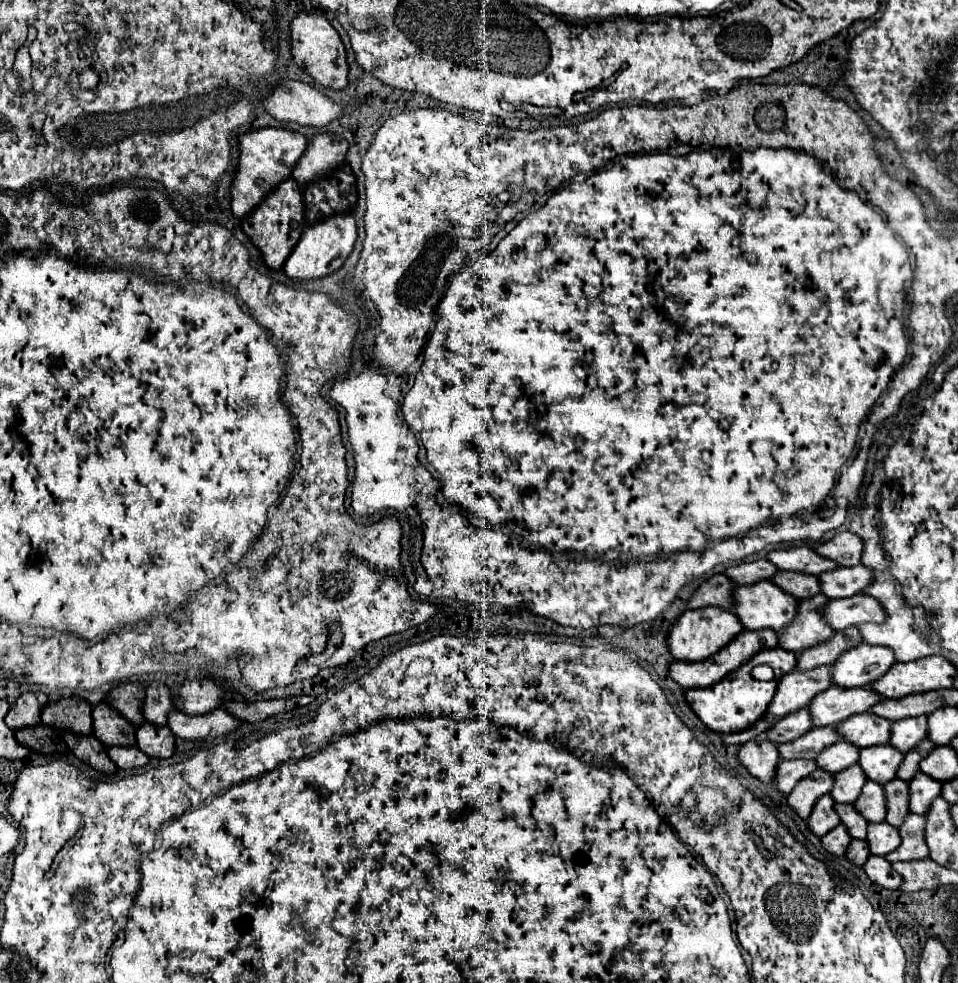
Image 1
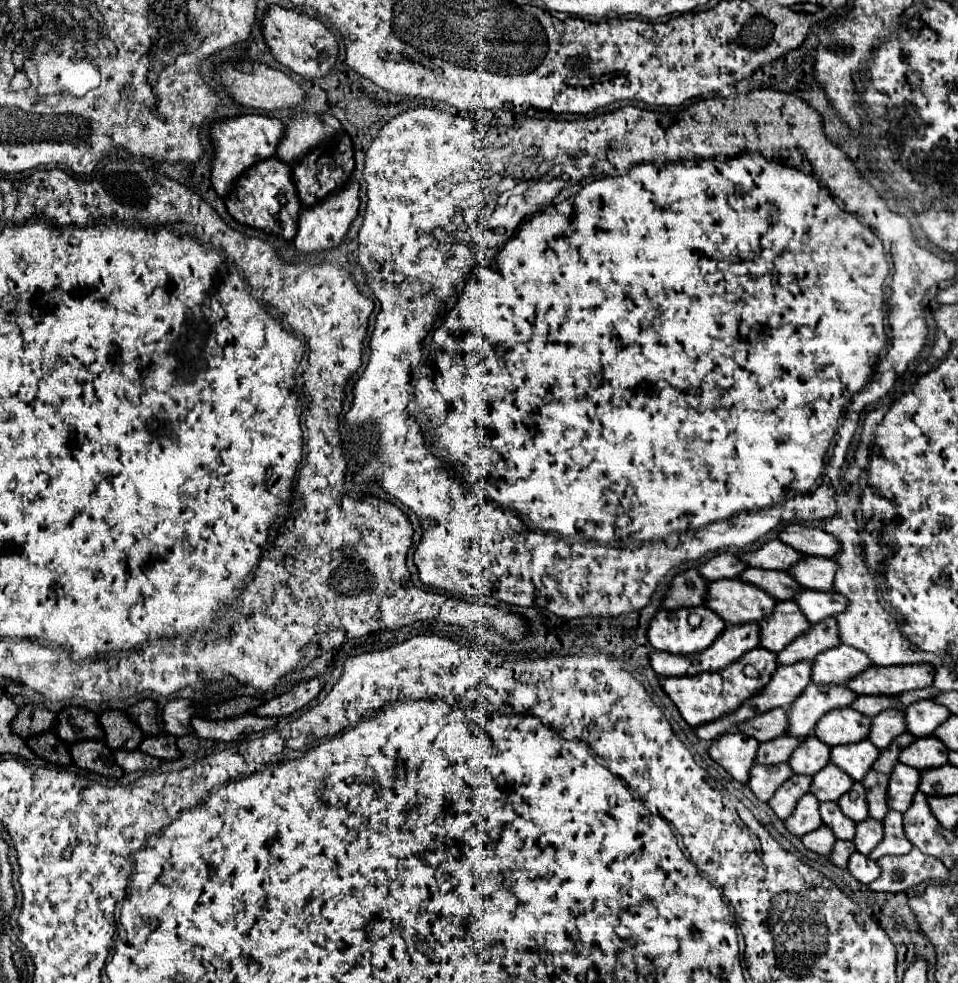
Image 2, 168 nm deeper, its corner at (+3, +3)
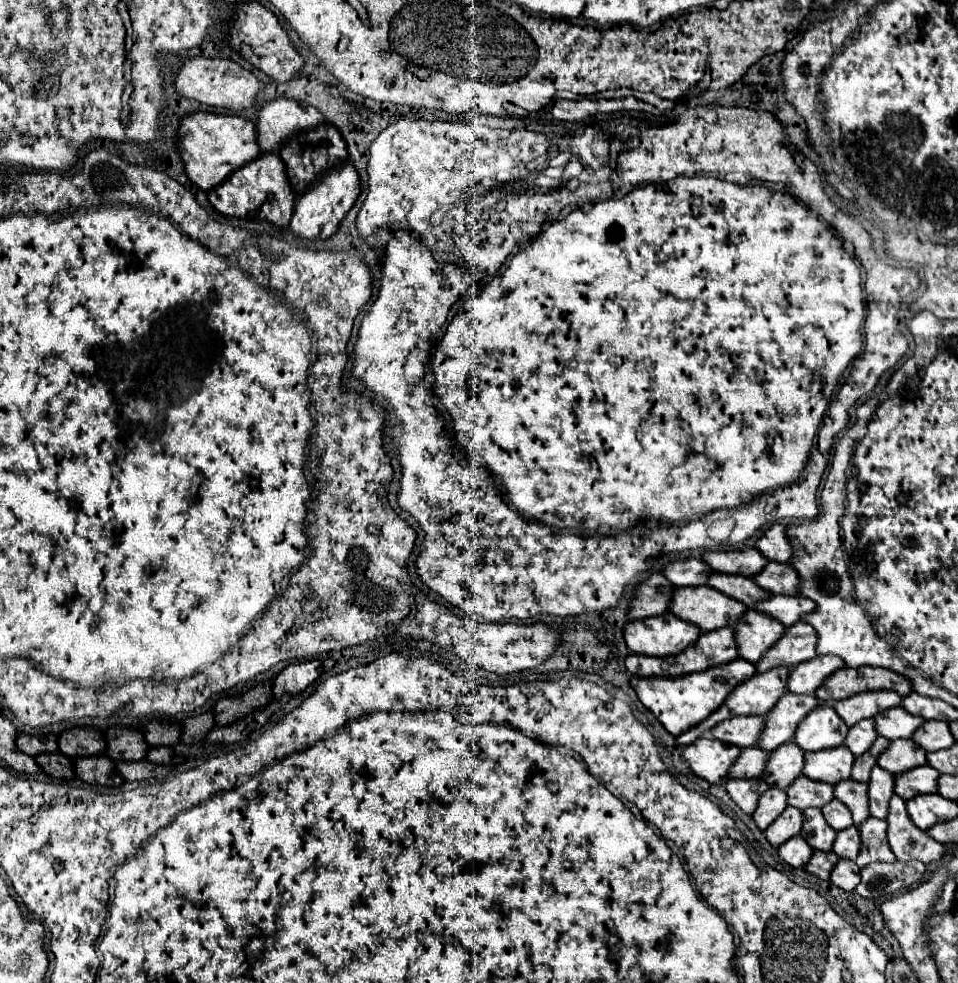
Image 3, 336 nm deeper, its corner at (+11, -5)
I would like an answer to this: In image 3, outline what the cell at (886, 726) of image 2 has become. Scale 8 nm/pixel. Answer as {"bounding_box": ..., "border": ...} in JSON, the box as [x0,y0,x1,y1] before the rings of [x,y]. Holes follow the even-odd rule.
{"bounding_box":[843,719,879,757],"border":[[[863,719],[861,723],[857,723],[849,729],[849,735],[847,735],[843,745],[849,747],[853,751],[853,755],[859,757],[875,743],[877,737],[879,737],[879,733],[875,729],[875,721],[873,719]]]}

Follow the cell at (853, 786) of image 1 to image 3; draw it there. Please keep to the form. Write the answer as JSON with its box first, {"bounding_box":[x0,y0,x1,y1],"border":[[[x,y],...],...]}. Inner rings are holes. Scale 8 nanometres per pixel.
{"bounding_box":[787,775,835,809],"border":[[[805,775],[797,777],[797,781],[793,781],[793,785],[787,789],[787,797],[789,797],[789,805],[797,807],[797,809],[807,809],[807,807],[823,807],[829,801],[835,799],[833,795],[833,785],[829,783],[821,783],[821,781],[813,781]]]}

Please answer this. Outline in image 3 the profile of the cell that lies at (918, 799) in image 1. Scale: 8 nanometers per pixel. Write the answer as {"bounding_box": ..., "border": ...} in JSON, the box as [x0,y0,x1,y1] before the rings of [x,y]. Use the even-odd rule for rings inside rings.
{"bounding_box":[869,767,895,819],"border":[[[873,767],[873,775],[869,779],[869,809],[871,817],[887,819],[889,815],[889,801],[893,797],[895,777],[881,767]]]}

